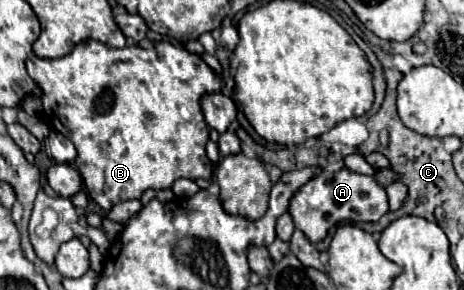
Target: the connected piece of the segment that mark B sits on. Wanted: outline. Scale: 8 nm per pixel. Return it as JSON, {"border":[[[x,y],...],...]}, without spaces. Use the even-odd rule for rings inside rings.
{"border":[[[85,40],[85,42],[77,44],[71,54],[61,56],[61,58],[47,60],[47,58],[37,58],[35,54],[31,54],[27,58],[27,72],[43,90],[43,98],[41,98],[43,100],[43,116],[51,120],[51,126],[55,130],[65,134],[75,144],[75,148],[77,148],[77,170],[83,176],[89,198],[93,198],[105,212],[123,200],[141,198],[141,194],[149,188],[165,190],[165,188],[171,188],[171,184],[179,178],[189,178],[189,180],[205,178],[205,180],[209,180],[213,176],[213,162],[207,158],[207,152],[205,152],[205,144],[209,140],[209,126],[207,126],[203,112],[201,112],[201,98],[203,98],[203,94],[221,92],[221,76],[217,76],[197,54],[191,54],[185,48],[177,48],[171,42],[157,42],[155,48],[145,50],[141,46],[111,48],[111,46],[101,44],[97,40]]]}

